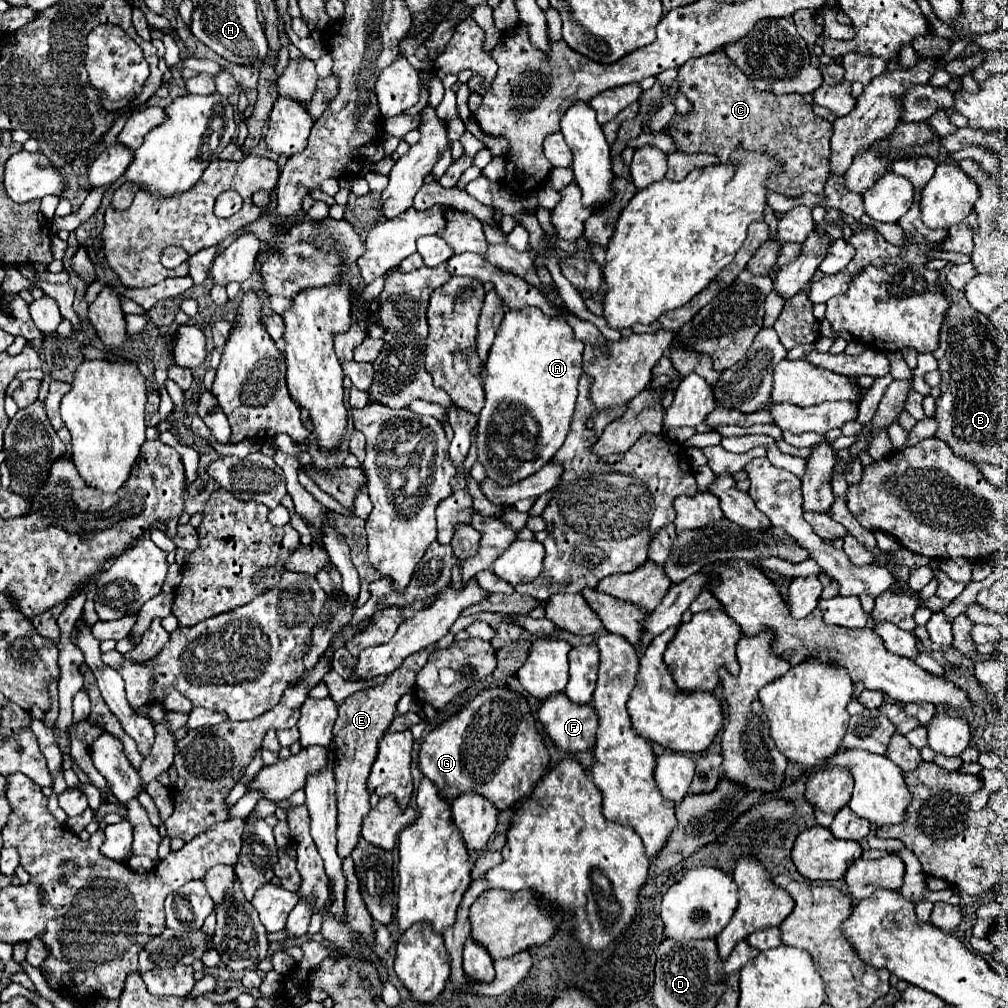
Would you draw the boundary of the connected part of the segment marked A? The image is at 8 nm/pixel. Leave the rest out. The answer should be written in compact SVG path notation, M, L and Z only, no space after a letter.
M539 307L525 309L507 309L497 333L493 347L489 349L489 357L485 363L487 375L483 381L485 389L485 407L479 413L477 427L477 453L479 463L485 467L487 477L499 485L517 483L525 477L539 471L557 449L563 445L569 423L575 411L577 401L577 381L583 373L581 369L583 343L575 339L571 325L563 315L549 317Z

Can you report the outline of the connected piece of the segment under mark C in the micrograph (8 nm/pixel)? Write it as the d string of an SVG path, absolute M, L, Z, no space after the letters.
M723 49L707 53L703 57L695 57L679 67L679 91L689 99L691 109L687 115L675 113L673 119L667 125L669 135L673 137L675 145L683 153L711 153L717 155L719 161L729 163L729 155L733 149L743 147L751 151L765 151L769 155L775 155L783 165L785 171L783 175L771 177L767 181L767 187L775 193L783 193L785 197L799 197L803 193L817 193L823 195L823 183L827 181L829 175L829 157L831 157L831 133L833 133L833 123L817 117L811 109L811 105L805 103L805 99L797 93L791 95L775 95L771 91L757 91L753 83L739 71L731 59L725 55Z

